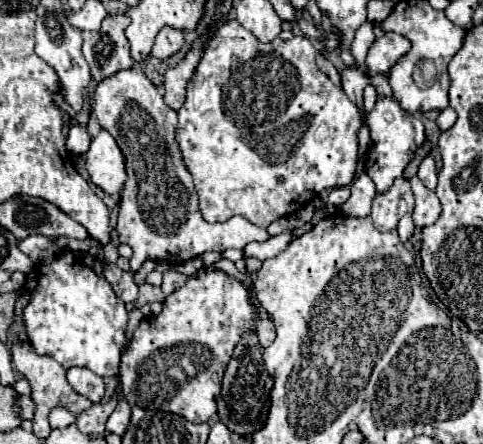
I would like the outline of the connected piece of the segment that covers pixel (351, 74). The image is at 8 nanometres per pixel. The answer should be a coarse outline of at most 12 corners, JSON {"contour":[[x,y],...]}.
{"contour":[[345,67],[341,85],[347,97],[363,109],[363,89],[369,83],[365,71]]}

